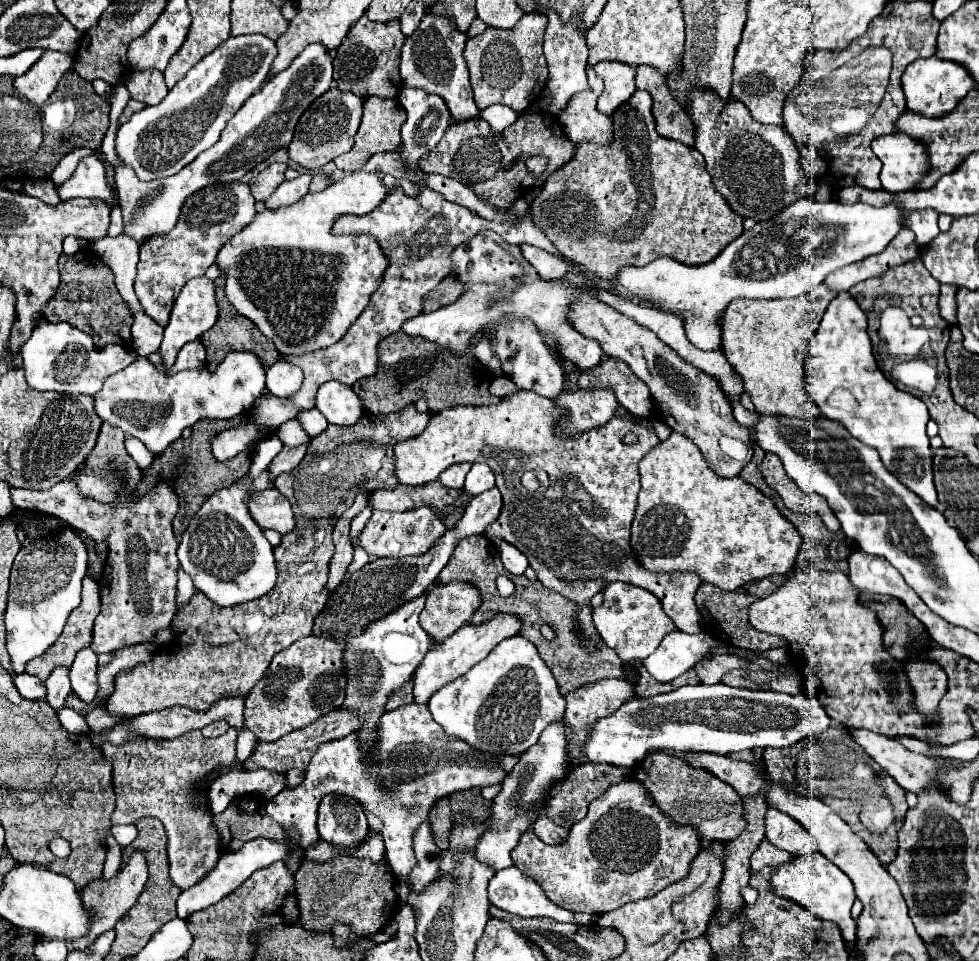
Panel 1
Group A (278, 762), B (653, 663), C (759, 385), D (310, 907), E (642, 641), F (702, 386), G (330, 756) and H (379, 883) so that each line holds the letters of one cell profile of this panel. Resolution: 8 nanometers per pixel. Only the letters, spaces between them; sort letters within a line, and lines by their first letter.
A
B
C
D H
E
F
G

